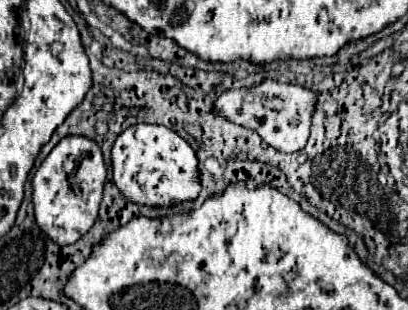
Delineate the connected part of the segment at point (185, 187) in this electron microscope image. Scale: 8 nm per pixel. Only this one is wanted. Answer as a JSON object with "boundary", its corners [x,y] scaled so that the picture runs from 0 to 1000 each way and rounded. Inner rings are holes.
{"boundary":[[[326,403],[306,416],[275,477],[277,590],[306,642],[331,661],[424,668],[449,648],[478,648],[493,623],[488,513],[468,468],[404,403]],[[370,616],[370,623],[360,623]]]}

